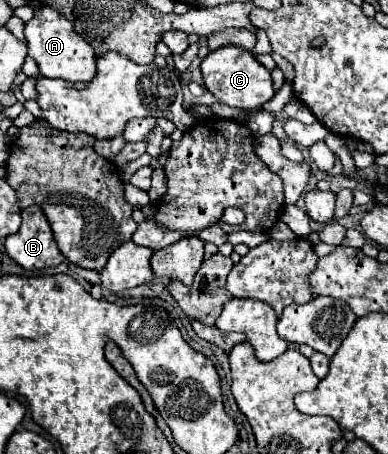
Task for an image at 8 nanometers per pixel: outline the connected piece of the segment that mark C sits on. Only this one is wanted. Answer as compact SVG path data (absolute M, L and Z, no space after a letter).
M218 48L210 52L202 64L200 64L204 86L214 98L226 106L234 106L240 110L256 110L262 108L266 102L274 98L274 86L270 72L254 58L252 52L246 52L242 48Z

